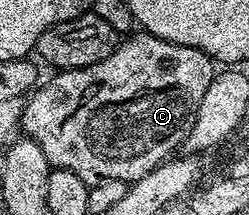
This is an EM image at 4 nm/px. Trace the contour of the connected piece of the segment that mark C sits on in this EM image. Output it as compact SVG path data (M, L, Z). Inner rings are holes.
M145 31L139 34L139 37L127 36L108 59L102 59L92 67L55 72L55 77L46 86L43 84L29 94L26 110L22 109L20 113L20 129L27 138L41 146L53 168L72 171L87 183L133 183L163 161L173 158L179 152L177 149L185 146L194 126L194 116L204 99L204 91L208 91L214 82L215 58L199 49L153 37ZM46 101L54 101L54 106L46 105ZM50 116L54 116L54 121L38 118Z

